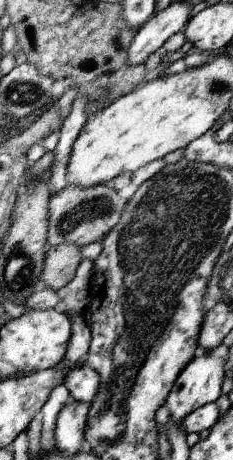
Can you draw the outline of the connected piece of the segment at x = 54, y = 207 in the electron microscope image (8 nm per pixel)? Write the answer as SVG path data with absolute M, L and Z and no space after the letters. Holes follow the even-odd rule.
M102 183L81 189L77 185L67 185L49 200L50 228L48 248L64 244L78 245L82 250L98 240L104 240L113 228L118 226L121 214L130 198L122 197L119 190ZM88 245L88 246L87 246Z

